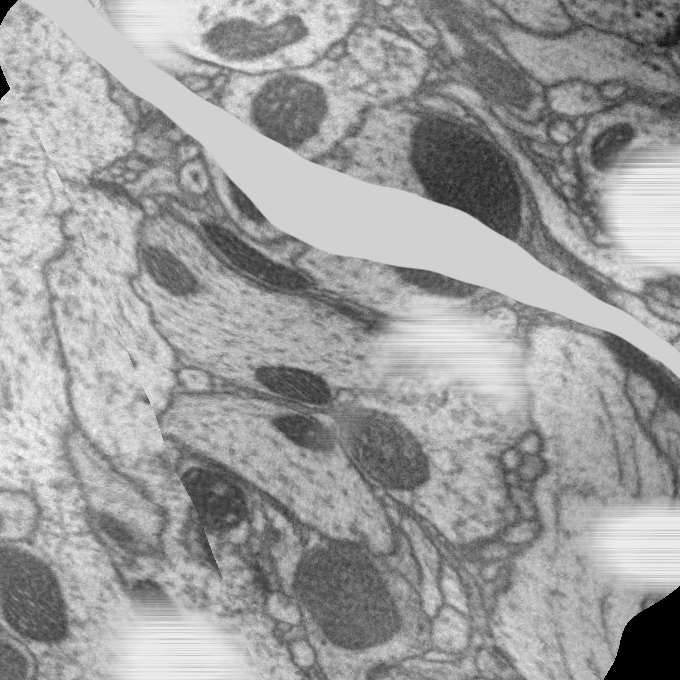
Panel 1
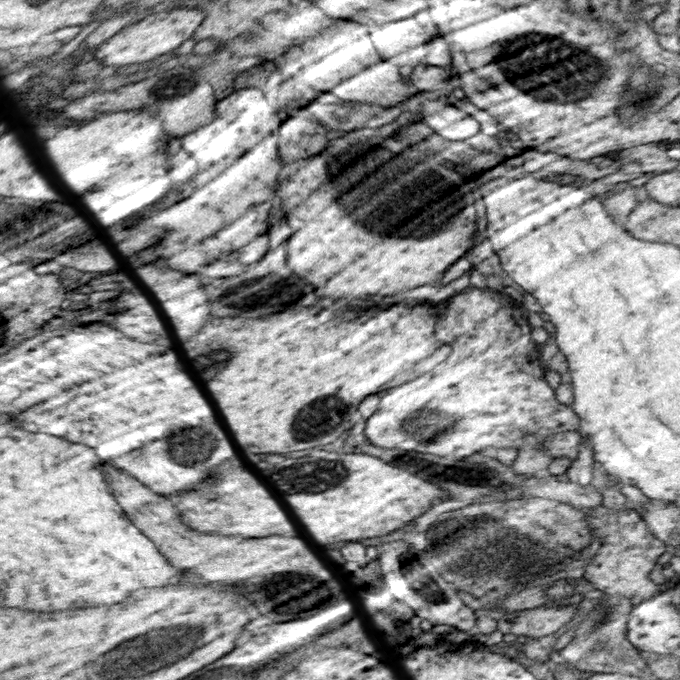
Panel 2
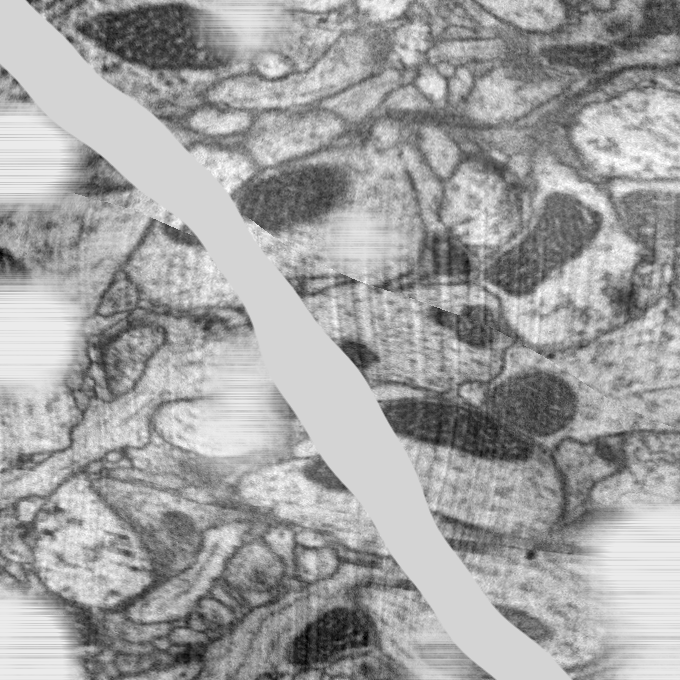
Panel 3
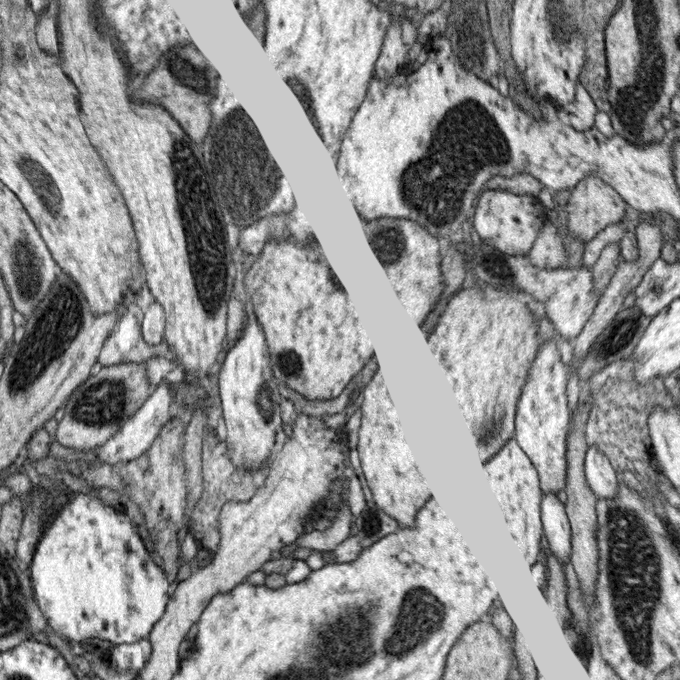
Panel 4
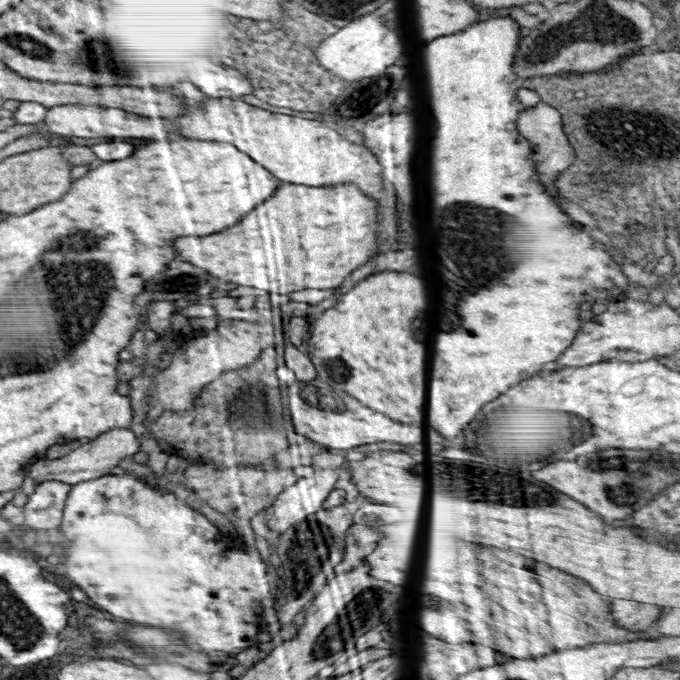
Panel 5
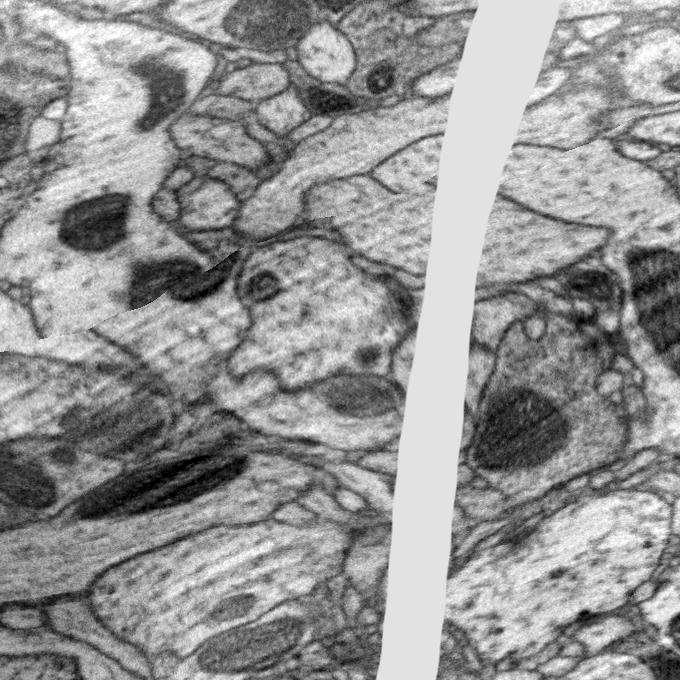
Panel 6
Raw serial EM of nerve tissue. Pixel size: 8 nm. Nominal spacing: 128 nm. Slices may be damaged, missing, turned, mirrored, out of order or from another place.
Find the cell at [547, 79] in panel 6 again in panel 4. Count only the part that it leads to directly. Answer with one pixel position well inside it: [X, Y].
[601, 480]

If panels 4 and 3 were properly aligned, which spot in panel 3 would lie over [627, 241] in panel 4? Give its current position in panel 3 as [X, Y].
[450, 74]

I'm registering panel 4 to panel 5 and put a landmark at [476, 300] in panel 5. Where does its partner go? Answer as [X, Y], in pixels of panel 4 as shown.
[423, 142]

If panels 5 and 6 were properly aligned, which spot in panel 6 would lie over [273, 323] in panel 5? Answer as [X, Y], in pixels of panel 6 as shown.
[492, 324]

